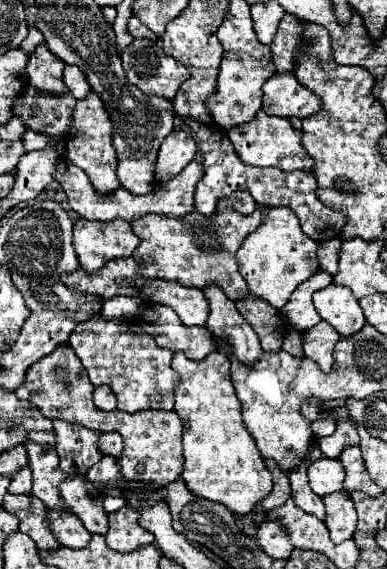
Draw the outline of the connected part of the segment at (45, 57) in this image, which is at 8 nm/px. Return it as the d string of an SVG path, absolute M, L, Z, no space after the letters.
M41 44L29 56L29 68L27 68L29 84L37 92L47 92L57 96L67 94L65 82L63 82L63 68L65 68L65 62L61 62L45 44Z

